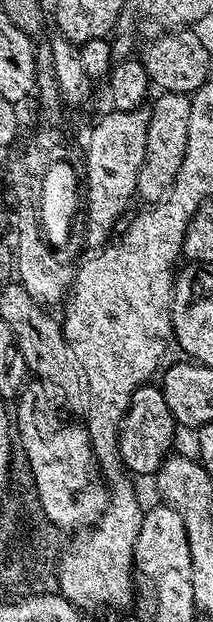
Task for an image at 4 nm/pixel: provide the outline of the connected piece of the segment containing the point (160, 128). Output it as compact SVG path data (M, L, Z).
M161 92L159 96L160 98L156 102L153 100L150 105L146 155L136 176L136 197L144 200L144 203L155 203L167 197L168 188L175 183L178 171L182 167L182 159L186 155L192 102L182 93Z

